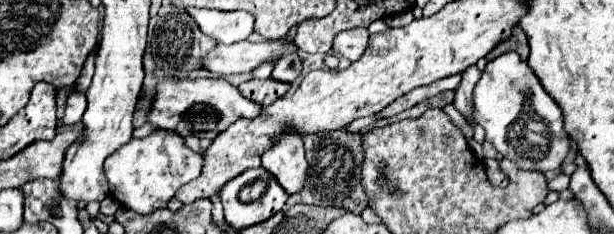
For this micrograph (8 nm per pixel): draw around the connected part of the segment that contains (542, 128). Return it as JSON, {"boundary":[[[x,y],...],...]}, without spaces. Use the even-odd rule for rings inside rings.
{"boundary":[[[515,52],[491,60],[473,90],[475,120],[485,128],[487,142],[523,170],[557,170],[569,152],[563,130],[563,114],[555,100],[543,90],[539,78]],[[531,140],[553,140],[549,146],[535,146]]]}

